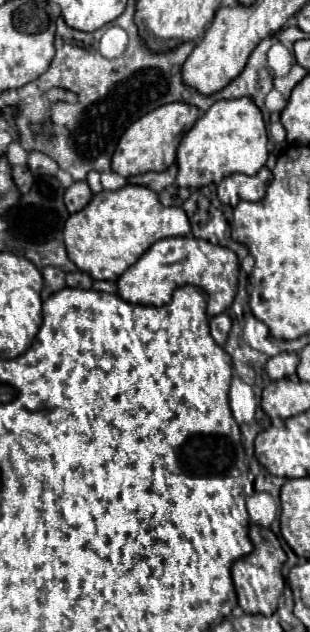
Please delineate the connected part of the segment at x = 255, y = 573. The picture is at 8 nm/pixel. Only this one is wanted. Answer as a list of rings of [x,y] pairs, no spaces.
[[[252,524],[250,526],[250,540],[254,544],[254,552],[236,560],[232,566],[232,580],[234,580],[234,588],[238,594],[238,606],[246,614],[270,616],[278,608],[278,596],[284,590],[284,578],[282,578],[280,570],[286,560],[286,554],[270,528],[262,528],[262,526]]]

